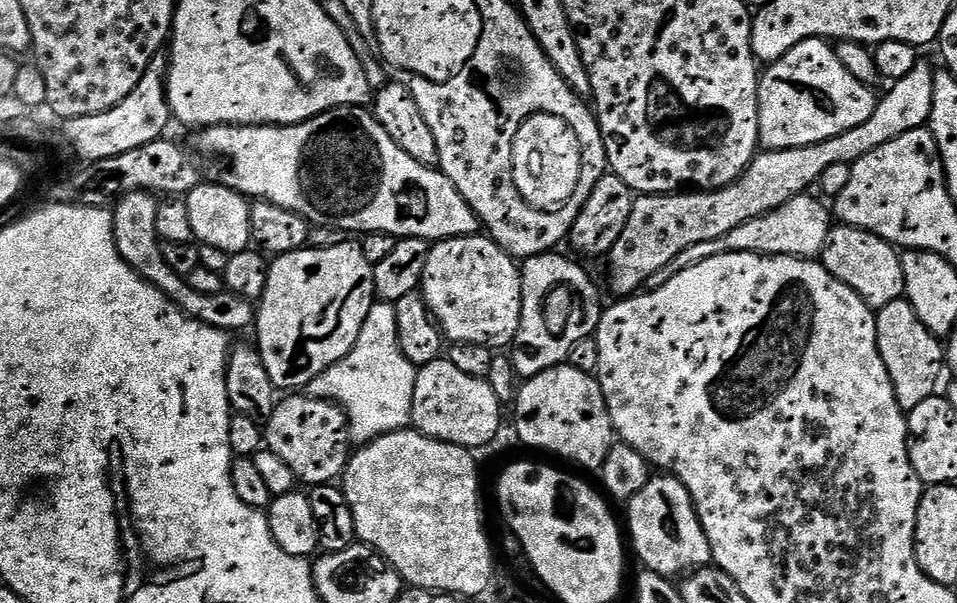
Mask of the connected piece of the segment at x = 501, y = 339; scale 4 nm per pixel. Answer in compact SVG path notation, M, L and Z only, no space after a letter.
M487 235L435 241L428 250L419 291L449 341L478 342L504 350L518 334L522 314L520 264Z

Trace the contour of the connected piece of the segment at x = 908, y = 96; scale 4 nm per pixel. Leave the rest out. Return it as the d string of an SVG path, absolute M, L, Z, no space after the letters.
M918 62L906 78L895 81L889 88L892 89L885 96L877 99L874 114L870 114L862 126L854 126L854 130L846 130L810 146L757 151L743 176L727 188L663 192L661 196L637 195L626 230L622 230L622 238L614 242L606 257L613 297L637 295L647 285L650 274L658 274L658 270L682 254L686 246L722 238L730 234L734 226L764 216L770 210L778 210L778 206L790 202L790 198L805 195L812 183L820 182L829 166L858 162L858 158L866 158L870 150L878 150L878 146L886 146L886 142L894 142L894 138L910 130L925 127L934 106L934 68Z

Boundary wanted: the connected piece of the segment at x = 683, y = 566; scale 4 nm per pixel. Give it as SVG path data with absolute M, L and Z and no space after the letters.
M671 474L653 475L646 482L646 486L642 486L642 490L638 490L638 494L634 494L634 498L627 501L626 508L628 508L626 532L627 535L628 532L632 535L632 544L636 547L636 552L640 555L640 560L644 563L643 567L647 571L657 572L659 576L676 578L695 569L709 567L713 563L710 542L702 530L694 502L684 483L677 480L675 476Z

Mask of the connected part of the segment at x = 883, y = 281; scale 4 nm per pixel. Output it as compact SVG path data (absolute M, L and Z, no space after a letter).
M840 224L828 233L822 263L828 273L838 278L838 282L850 286L850 290L859 294L869 308L879 310L904 296L904 275L900 257L901 253L880 236L861 228L851 228L849 224Z

